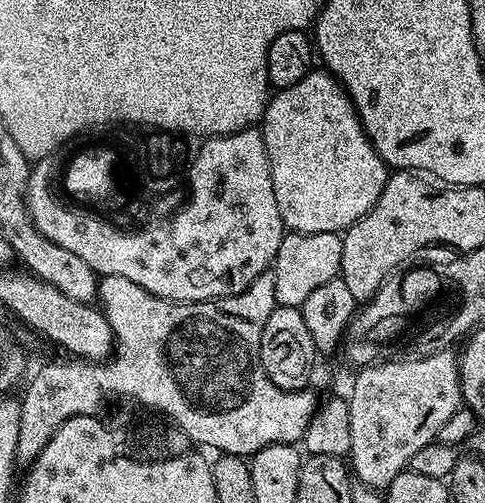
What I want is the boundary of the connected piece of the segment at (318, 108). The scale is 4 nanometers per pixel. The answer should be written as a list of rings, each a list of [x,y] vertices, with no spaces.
[[[323,68],[309,70],[298,84],[276,90],[269,97],[264,108],[262,133],[274,184],[274,200],[278,200],[278,212],[289,231],[298,234],[343,232],[376,203],[378,196],[382,196],[382,188],[388,183],[389,167],[372,147],[354,104],[335,76]]]

